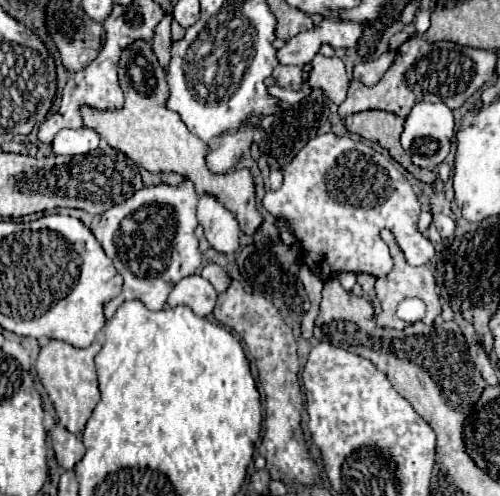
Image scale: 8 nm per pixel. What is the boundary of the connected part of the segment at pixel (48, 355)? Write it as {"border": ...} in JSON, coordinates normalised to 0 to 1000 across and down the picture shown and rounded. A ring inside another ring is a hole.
{"border":[[[100,683],[84,696],[84,704],[76,712],[76,728],[72,728],[76,760],[88,776],[100,808],[108,813],[120,857],[128,857],[144,873],[160,873],[168,865],[176,841],[184,837],[188,821],[200,808],[200,788],[196,788],[196,768],[192,768],[192,736],[188,736],[188,720],[196,708],[200,708],[196,688],[188,688],[172,704],[152,704],[128,688]]]}

